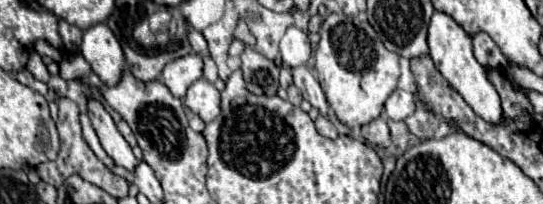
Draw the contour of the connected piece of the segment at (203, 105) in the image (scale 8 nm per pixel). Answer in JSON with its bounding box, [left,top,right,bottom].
[184,78,220,122]

